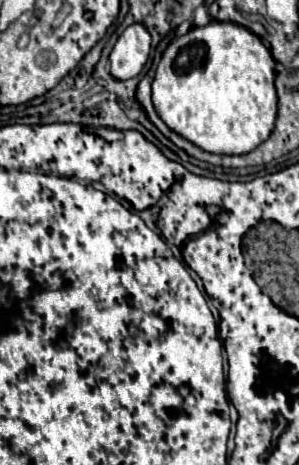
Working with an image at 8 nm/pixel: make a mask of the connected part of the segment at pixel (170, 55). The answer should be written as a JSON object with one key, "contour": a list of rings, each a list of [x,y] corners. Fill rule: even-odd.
{"contour":[[[212,21],[204,27],[192,27],[188,33],[180,35],[178,39],[174,39],[162,53],[162,59],[156,67],[156,75],[152,81],[152,105],[158,113],[158,117],[178,135],[182,135],[184,139],[188,139],[190,143],[198,145],[202,151],[208,153],[218,153],[218,155],[242,155],[242,153],[250,153],[250,149],[256,149],[258,145],[262,145],[262,141],[266,141],[266,137],[270,137],[270,133],[274,131],[274,121],[278,115],[278,95],[276,95],[276,85],[274,85],[274,77],[276,77],[276,61],[270,55],[268,47],[260,41],[258,35],[254,35],[252,31],[248,31],[242,25],[230,23],[230,21]]]}

